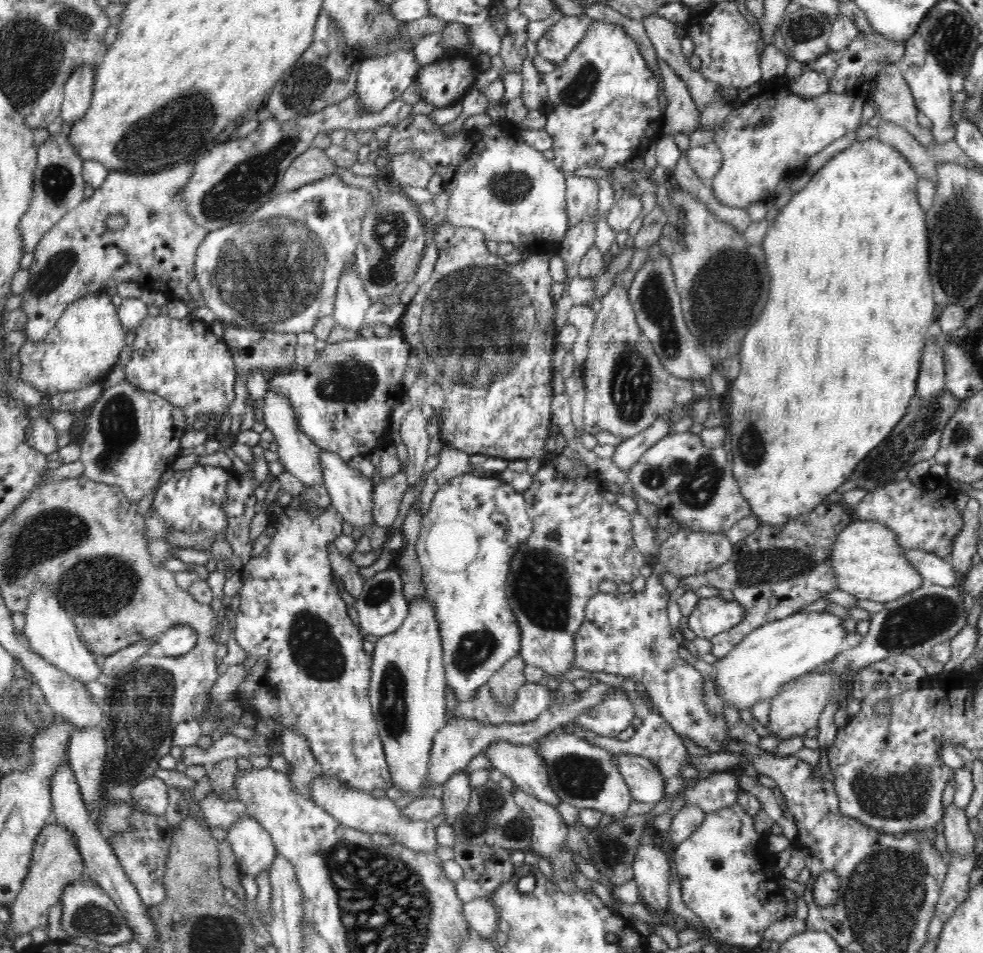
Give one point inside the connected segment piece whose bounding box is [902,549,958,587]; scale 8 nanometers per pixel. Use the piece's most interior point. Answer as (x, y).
(933, 569)

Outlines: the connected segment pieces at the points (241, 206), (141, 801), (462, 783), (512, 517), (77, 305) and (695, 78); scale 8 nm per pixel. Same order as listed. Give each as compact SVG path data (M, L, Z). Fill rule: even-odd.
M353 92L341 103L327 106L324 110L308 116L299 116L296 120L263 120L258 129L248 136L234 138L212 148L208 154L196 160L195 174L190 182L180 189L180 197L188 205L188 215L208 232L246 221L254 216L260 206L283 194L286 170L300 154L313 147L313 141L318 134L331 135L338 129L352 130L354 133L359 130L374 132L379 126L386 124L393 127L412 114L412 105L401 98L393 100L380 113L360 113L356 98L358 95Z
M155 775L138 781L131 788L131 796L137 809L156 816L163 816L169 805L168 785Z
M460 770L452 774L443 784L443 812L450 826L464 812L467 804L470 804L472 788L469 783L469 774L465 770Z
M472 473L462 474L460 476L455 476L452 480L442 484L442 486L436 491L436 494L434 494L430 508L423 513L421 531L419 532L415 544L415 551L417 552L417 557L421 569L423 570L423 583L426 595L435 607L435 618L437 618L437 622L439 623L446 685L448 689L454 692L454 696L459 703L464 702L464 700L474 699L474 694L478 693L478 690L482 686L488 684L490 678L492 678L492 676L502 668L502 665L506 664L510 658L514 658L516 654L520 655L520 628L518 627L515 614L508 602L506 594L507 586L505 585L505 582L516 549L530 536L532 531L533 522L530 515L527 513L525 496L516 491L512 485L498 480L488 474L482 473L479 475L472 475Z
M105 291L85 295L70 303L58 322L38 342L26 341L19 349L19 378L42 393L43 398L102 383L126 346L126 329Z
M650 14L641 21L644 29L646 29L648 39L652 41L652 45L656 49L658 58L665 60L687 84L687 89L700 113L698 129L708 129L709 127L716 129L714 143L719 147L723 162L718 174L711 179L711 188L713 196L725 206L747 209L749 205L762 201L764 194L772 192L776 188L776 184L788 172L799 174L812 156L818 155L818 152L860 127L862 106L866 102L865 99L832 91L813 97L802 97L786 88L784 80L779 80L777 77L772 79L761 78L756 84L741 89L737 96L730 100L730 98L722 96L720 85L706 80L700 70L694 71L690 67L689 58L682 53L677 23L657 14Z

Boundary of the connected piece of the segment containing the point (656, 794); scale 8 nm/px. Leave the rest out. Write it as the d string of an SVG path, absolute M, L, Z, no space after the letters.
M613 755L634 800L654 805L664 797L664 777L650 760L635 755Z

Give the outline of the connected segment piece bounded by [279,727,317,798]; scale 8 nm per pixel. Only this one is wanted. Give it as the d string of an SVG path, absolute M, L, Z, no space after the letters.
M288 727L281 733L282 755L286 759L290 772L288 779L290 784L294 784L294 789L305 797L309 796L309 784L316 777L312 767L317 764L313 753L311 752L308 739L302 733L296 733L292 727Z

